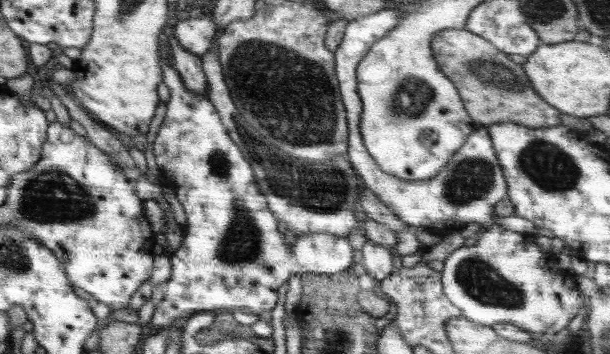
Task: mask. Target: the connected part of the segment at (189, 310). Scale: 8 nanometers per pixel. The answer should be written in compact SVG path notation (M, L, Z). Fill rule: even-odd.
M163 37L164 82L170 90L171 98L166 104L165 116L153 140L153 152L163 182L173 188L177 200L183 206L187 222L183 227L183 242L170 257L171 277L163 286L165 298L154 309L146 338L168 328L175 319L186 319L195 313L218 313L243 308L248 308L257 316L270 312L277 304L277 288L283 286L285 280L291 278L291 274L329 275L347 270L353 264L353 248L349 240L341 236L311 233L296 238L291 248L283 244L283 236L281 232L277 232L275 214L269 208L268 200L260 190L249 162L245 160L237 144L229 138L219 112L207 96L208 92L205 92L205 97L197 97L185 86L180 72L173 66L174 56L168 52L168 37Z

